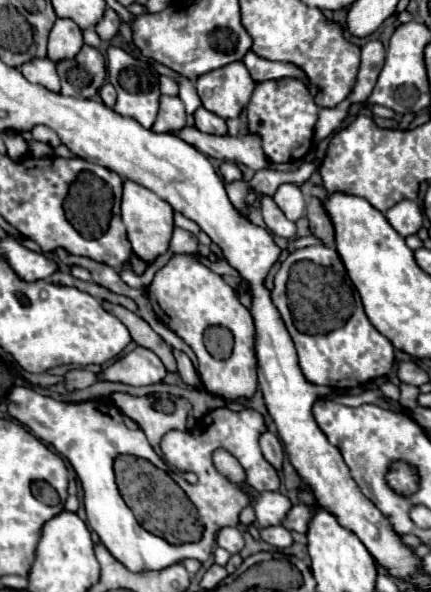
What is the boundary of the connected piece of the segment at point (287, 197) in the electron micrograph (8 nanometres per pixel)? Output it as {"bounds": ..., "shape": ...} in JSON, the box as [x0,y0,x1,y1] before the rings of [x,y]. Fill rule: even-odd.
{"bounds":[273,184,305,222],"shape":[[[281,184],[273,196],[275,204],[281,208],[281,212],[297,222],[301,216],[303,216],[303,210],[305,210],[305,202],[303,202],[303,194],[301,190],[295,186],[295,184]]]}

